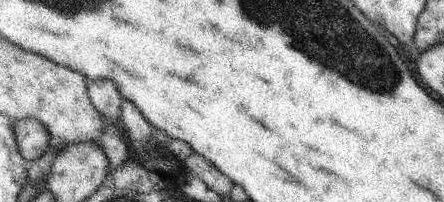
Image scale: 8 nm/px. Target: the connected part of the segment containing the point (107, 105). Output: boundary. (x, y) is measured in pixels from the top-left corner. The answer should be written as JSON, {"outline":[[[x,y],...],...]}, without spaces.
{"outline":[[[105,79],[91,81],[88,87],[88,94],[91,103],[104,118],[111,120],[113,123],[118,122],[122,114],[123,99],[121,99],[121,93],[119,93],[119,89],[117,89],[117,85],[113,81],[109,81],[109,79],[107,81]]]}

